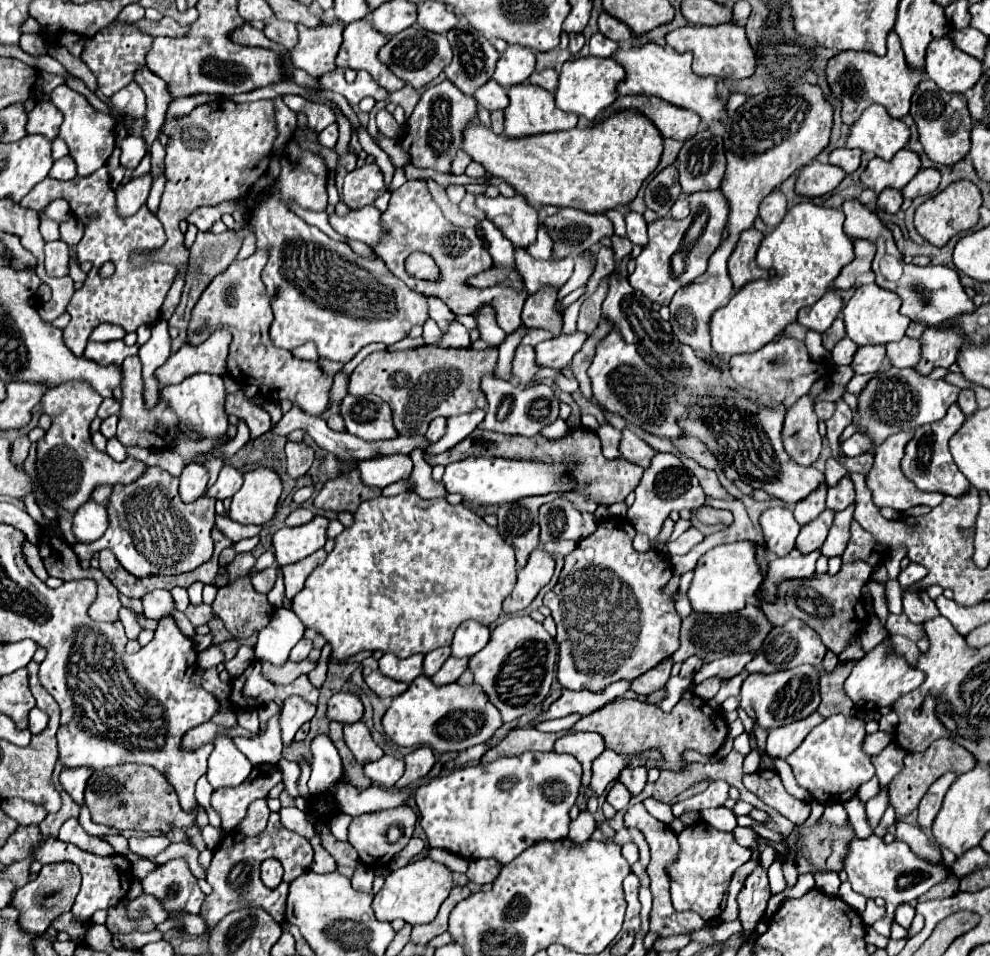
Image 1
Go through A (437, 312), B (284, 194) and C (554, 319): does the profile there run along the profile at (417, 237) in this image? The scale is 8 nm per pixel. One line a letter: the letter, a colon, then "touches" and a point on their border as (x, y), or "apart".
A: touches (442, 302)
B: touches (400, 278)
C: touches (521, 310)

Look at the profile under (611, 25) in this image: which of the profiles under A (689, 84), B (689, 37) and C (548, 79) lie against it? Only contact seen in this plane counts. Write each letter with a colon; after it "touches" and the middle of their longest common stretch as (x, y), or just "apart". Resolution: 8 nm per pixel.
A: touches (623, 49)
B: apart
C: apart

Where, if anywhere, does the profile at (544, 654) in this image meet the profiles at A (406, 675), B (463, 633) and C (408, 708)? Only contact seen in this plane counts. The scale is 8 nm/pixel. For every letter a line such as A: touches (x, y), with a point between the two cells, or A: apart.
A: apart
B: touches (483, 646)
C: touches (490, 701)

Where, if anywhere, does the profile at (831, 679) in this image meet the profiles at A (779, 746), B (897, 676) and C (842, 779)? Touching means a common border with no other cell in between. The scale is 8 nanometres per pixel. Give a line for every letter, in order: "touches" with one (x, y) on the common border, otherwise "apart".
A: touches (820, 714)
B: touches (845, 690)
C: touches (841, 713)

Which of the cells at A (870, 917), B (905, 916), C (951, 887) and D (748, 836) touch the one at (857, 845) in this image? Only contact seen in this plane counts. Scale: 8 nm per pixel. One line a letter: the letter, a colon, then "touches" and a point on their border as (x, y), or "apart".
A: touches (880, 917)
B: touches (897, 908)
C: touches (933, 886)
D: apart

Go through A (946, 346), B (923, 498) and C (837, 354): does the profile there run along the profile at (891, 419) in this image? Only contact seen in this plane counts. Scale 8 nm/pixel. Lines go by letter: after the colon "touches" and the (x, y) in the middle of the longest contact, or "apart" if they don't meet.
A: touches (918, 373)
B: touches (893, 434)
C: apart

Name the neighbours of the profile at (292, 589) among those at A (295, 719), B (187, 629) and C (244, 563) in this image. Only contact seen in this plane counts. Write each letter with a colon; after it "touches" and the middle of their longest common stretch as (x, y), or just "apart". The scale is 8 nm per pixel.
A: apart
B: apart
C: apart

